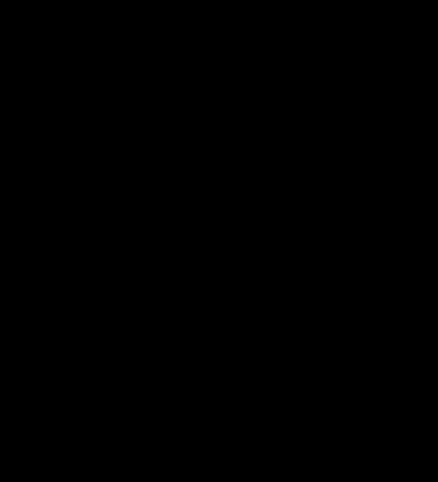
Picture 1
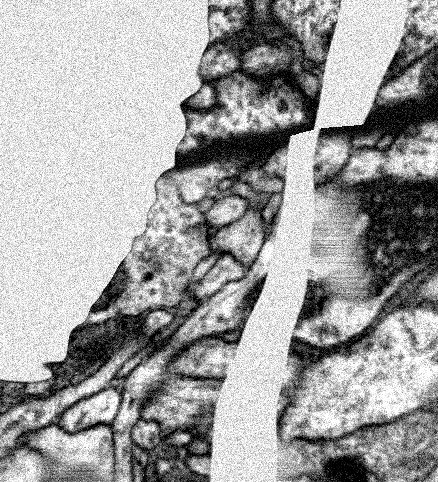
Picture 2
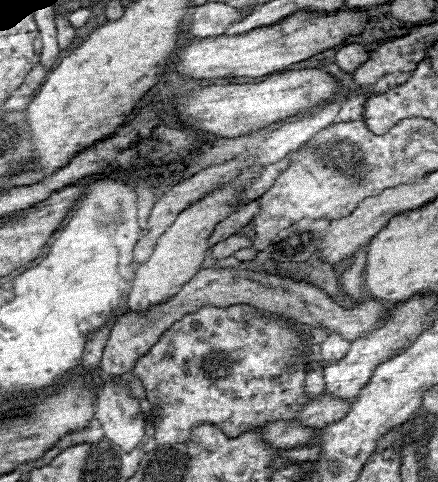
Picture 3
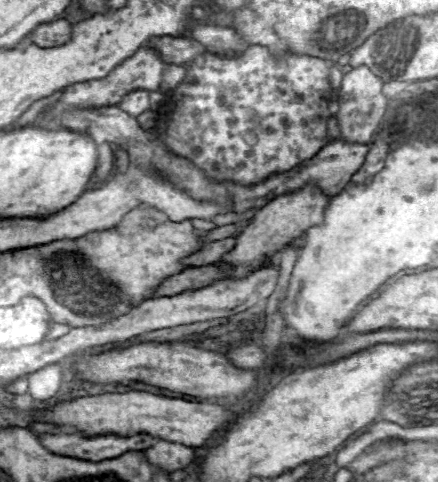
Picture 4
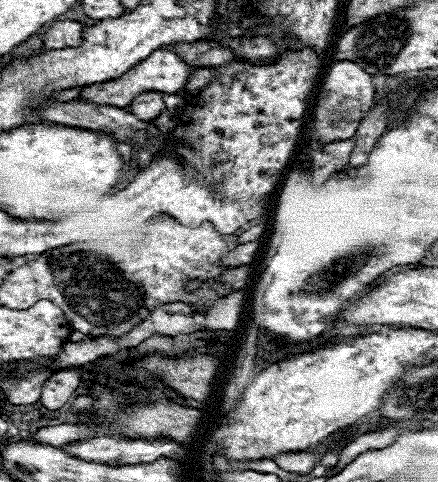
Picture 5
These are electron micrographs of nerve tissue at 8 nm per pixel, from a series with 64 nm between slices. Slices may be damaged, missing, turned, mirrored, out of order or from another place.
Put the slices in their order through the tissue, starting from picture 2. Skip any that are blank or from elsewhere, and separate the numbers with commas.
2, 5, 4, 3

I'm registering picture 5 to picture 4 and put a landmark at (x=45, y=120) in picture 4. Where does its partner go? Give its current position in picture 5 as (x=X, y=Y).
(x=55, y=124)

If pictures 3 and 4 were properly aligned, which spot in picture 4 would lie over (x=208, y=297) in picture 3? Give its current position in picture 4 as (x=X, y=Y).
(x=245, y=190)

